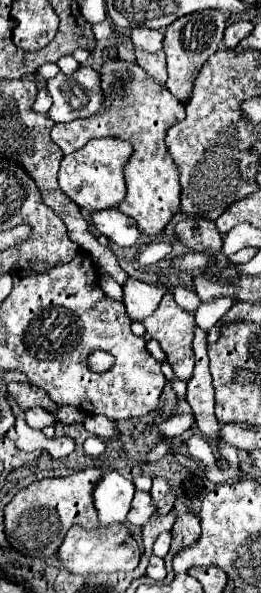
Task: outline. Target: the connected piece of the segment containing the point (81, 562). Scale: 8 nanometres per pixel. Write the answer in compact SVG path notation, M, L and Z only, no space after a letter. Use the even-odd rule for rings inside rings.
M117 524L107 530L83 530L81 526L73 526L67 532L57 556L69 570L69 574L97 574L97 572L129 572L139 564L141 552L137 540L131 536L125 524Z

